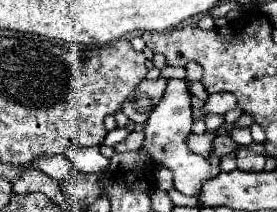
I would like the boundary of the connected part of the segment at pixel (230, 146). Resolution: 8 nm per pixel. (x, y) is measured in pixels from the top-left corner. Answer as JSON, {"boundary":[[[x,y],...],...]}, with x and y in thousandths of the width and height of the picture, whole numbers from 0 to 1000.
{"boundary":[[[791,632],[791,642],[776,651],[776,708],[769,708],[769,726],[812,736],[812,726],[827,726],[827,717],[856,717],[856,698],[863,698],[863,679],[841,670],[834,632]]]}

